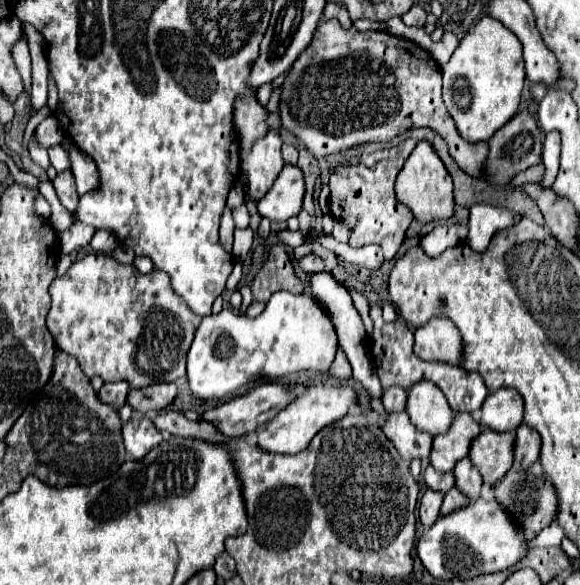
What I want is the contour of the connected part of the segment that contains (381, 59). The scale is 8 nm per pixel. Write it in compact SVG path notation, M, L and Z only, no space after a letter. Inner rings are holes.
M326 20L282 84L280 122L318 160L360 142L388 142L410 128L426 126L446 140L450 156L468 176L484 178L488 146L470 144L458 134L440 90L440 66L418 44L388 32L344 30L338 20Z

